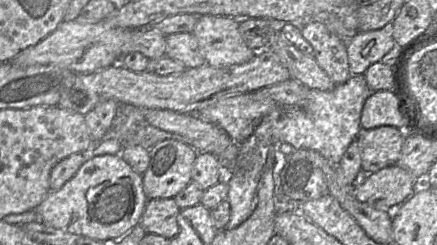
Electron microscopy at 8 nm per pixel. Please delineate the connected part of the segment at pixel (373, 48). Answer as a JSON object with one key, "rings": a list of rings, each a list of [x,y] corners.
{"rings":[[[390,25],[378,30],[358,32],[347,40],[350,74],[364,74],[371,64],[379,62],[395,45]]]}

